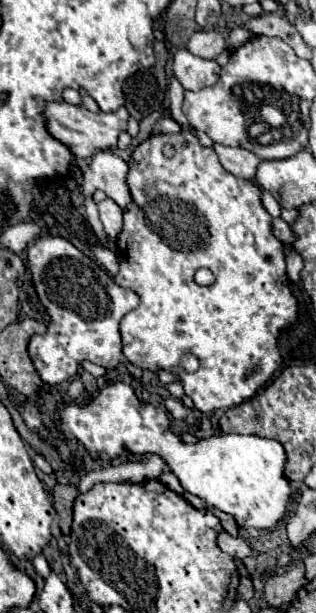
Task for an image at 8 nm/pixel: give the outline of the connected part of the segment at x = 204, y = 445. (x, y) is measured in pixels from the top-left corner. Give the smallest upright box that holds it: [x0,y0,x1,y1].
[52,381,290,529]

